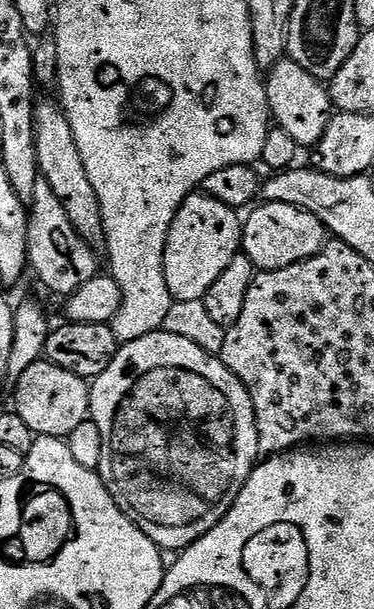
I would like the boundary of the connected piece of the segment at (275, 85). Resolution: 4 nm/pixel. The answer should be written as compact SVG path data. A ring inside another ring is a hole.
M282 60L276 62L268 71L265 91L269 101L269 113L279 129L287 132L287 136L291 136L291 140L295 140L298 147L316 146L323 132L327 132L327 124L334 113L326 83L311 76L311 72L299 68L299 64L292 60Z

